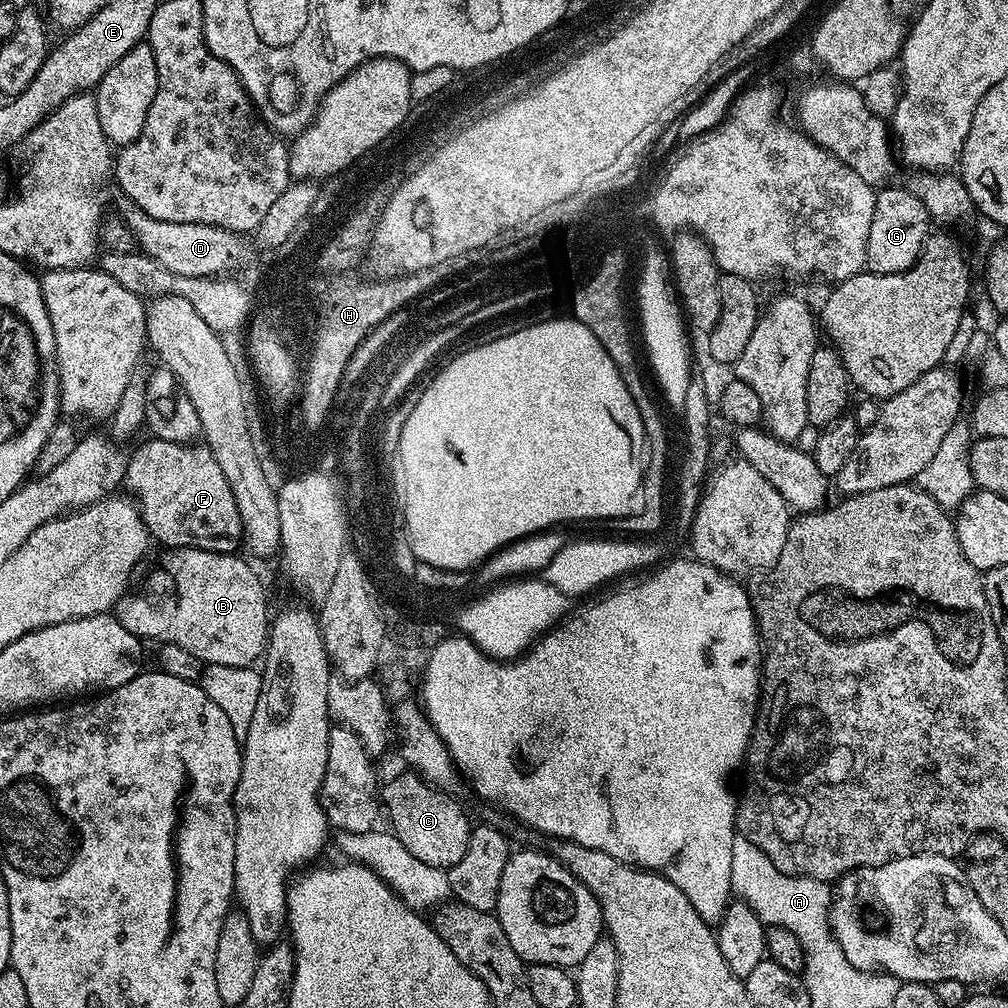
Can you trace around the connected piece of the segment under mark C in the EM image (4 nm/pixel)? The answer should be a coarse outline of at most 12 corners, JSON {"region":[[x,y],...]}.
{"region":[[404,770],[388,784],[398,842],[447,870],[473,825],[455,795]]}

